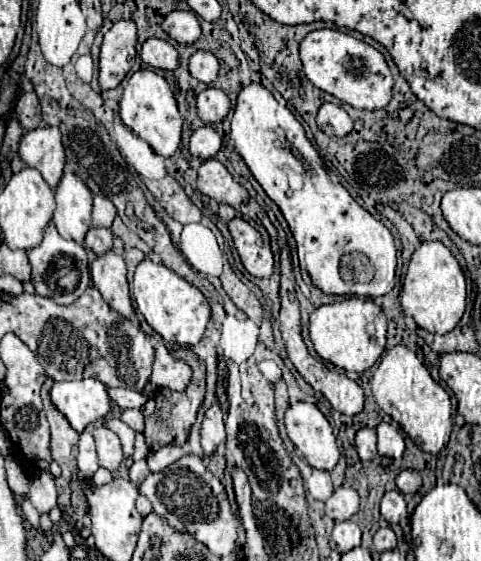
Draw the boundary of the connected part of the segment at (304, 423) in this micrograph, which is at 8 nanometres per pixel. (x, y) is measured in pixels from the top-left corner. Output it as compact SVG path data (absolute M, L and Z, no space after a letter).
M308 401L290 403L284 413L284 425L290 441L316 469L330 471L340 457L336 437L322 411Z

